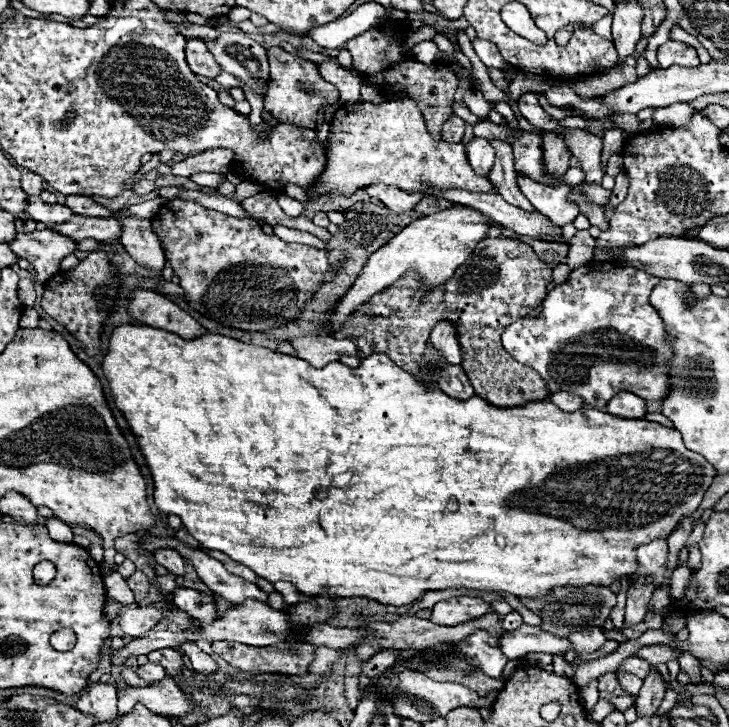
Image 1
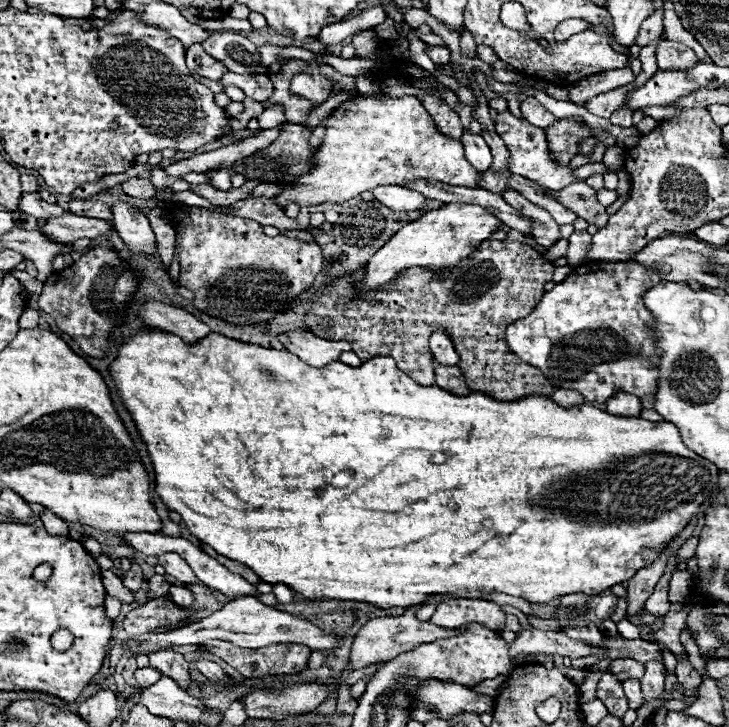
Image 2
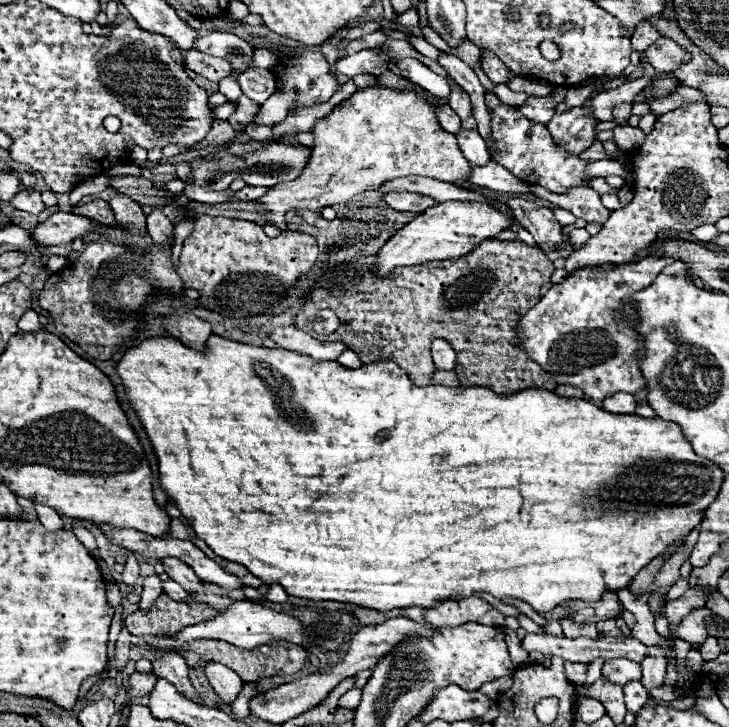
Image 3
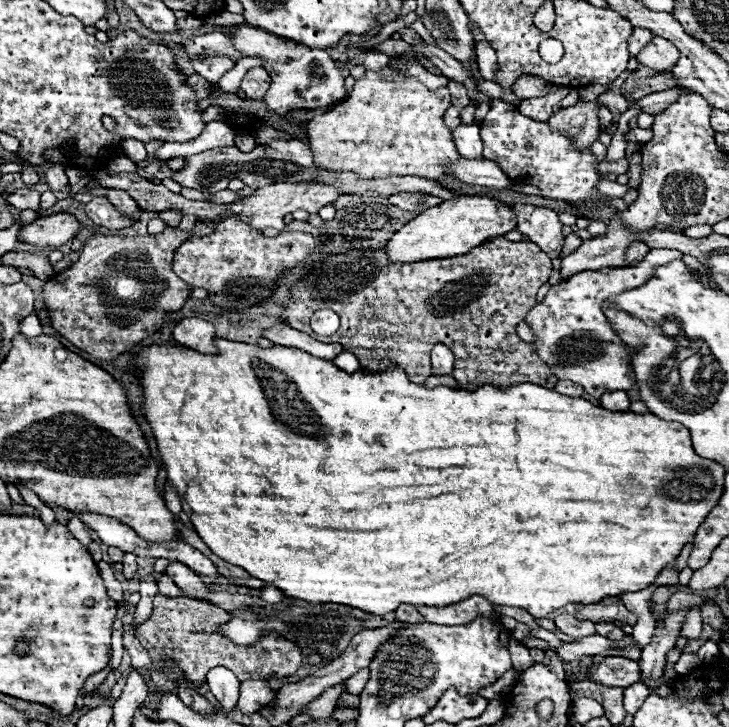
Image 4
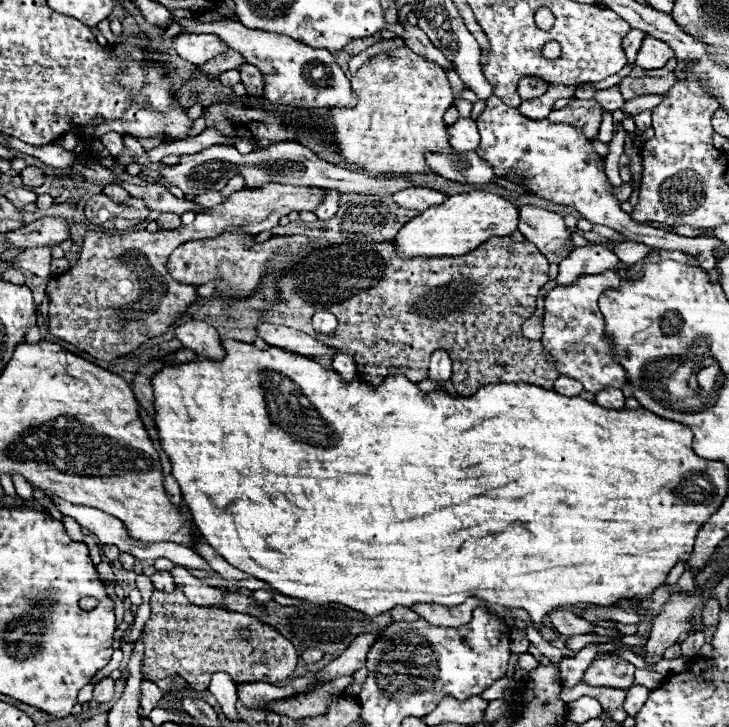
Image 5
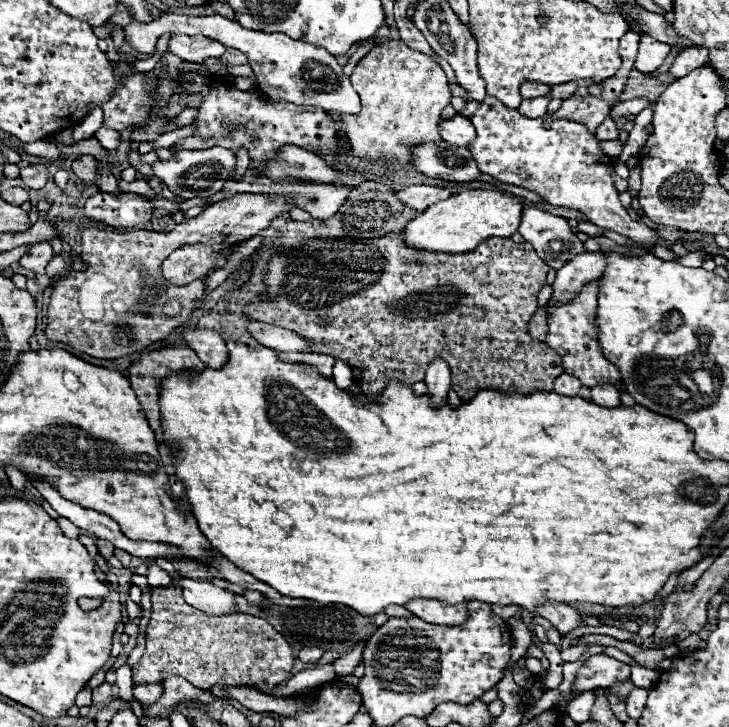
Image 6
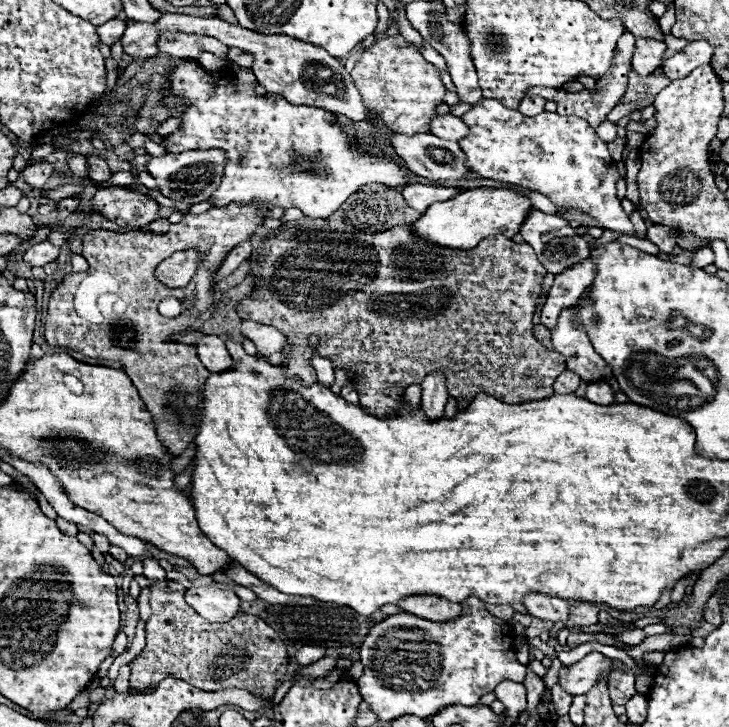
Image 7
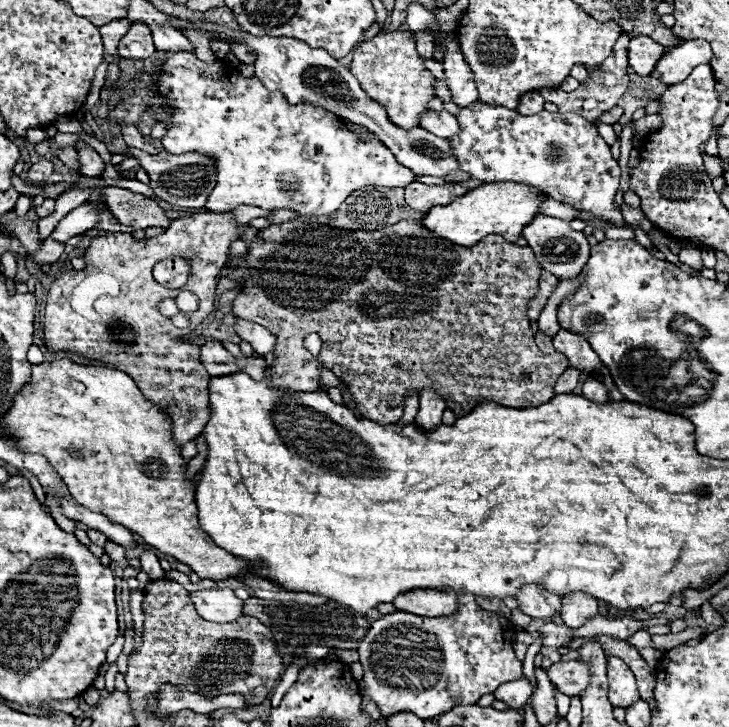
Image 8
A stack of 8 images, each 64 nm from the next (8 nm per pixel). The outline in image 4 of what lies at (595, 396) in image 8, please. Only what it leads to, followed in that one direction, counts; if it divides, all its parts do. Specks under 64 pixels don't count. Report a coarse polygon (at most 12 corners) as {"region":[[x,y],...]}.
{"region":[[622,390],[600,396],[600,406],[626,412],[630,398]]}

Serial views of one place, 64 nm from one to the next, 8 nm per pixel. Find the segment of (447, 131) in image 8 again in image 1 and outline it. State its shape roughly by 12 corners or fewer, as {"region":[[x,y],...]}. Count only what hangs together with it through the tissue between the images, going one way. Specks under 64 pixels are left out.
{"region":[[472,138],[466,156],[476,174],[488,176],[494,148],[486,138]]}

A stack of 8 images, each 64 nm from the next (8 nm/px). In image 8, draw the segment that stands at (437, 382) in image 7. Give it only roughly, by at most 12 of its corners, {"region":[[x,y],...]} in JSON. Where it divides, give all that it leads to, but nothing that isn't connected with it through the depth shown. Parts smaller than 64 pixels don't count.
{"region":[[436,392],[420,394],[414,424],[424,432],[440,426],[444,400]]}

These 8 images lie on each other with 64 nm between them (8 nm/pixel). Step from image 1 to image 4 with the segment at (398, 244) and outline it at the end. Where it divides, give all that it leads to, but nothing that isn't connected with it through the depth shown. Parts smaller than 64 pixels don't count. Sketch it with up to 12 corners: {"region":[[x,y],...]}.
{"region":[[458,196],[402,226],[390,262],[468,254],[516,228],[510,204]]}

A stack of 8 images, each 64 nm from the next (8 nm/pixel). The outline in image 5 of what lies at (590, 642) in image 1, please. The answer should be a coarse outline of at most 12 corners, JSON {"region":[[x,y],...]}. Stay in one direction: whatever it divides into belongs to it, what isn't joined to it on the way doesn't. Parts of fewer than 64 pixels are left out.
{"region":[[550,610],[552,626],[564,636],[592,632],[592,624],[570,610]]}

